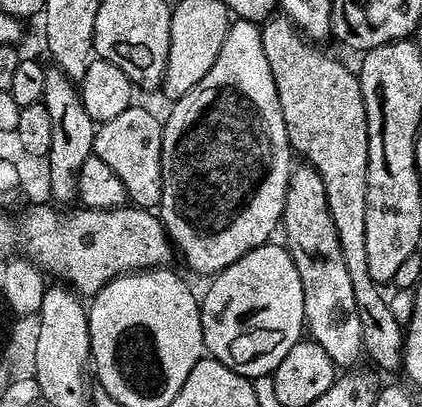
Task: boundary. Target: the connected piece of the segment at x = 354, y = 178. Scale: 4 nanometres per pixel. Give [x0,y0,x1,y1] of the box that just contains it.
[261,17,404,372]

